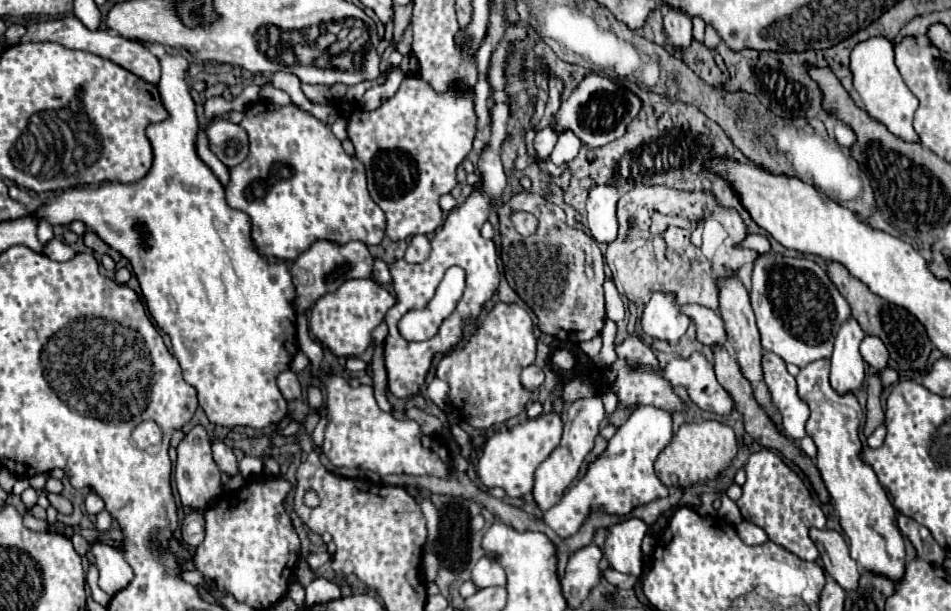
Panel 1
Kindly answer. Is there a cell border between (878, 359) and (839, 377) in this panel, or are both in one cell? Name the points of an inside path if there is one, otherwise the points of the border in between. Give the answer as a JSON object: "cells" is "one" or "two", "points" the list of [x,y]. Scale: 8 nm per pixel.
{"cells":"two","points":[[865,334],[864,340],[861,342],[861,345],[859,346],[859,350],[862,354],[863,360],[865,361],[866,367],[868,367],[869,369]]}

